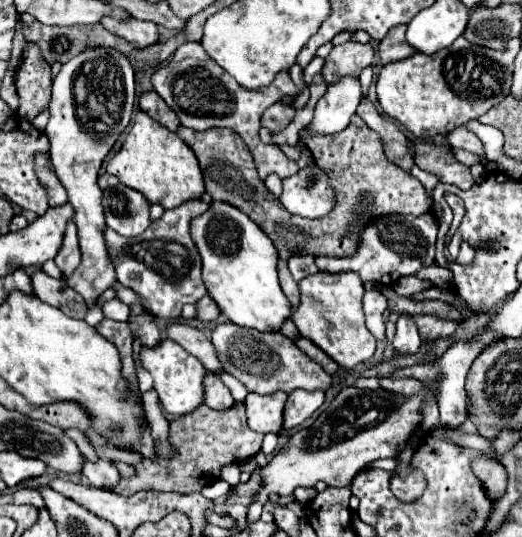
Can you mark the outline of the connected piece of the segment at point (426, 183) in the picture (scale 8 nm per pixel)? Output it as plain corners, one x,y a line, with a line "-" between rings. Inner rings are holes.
413,165
413,169
411,169
411,175
413,175
413,177
417,177
417,179
423,183
423,187
427,189
427,193
431,193
431,191
433,191
433,187
439,183
439,179
437,179
433,173
427,173
427,171
419,169
417,165

